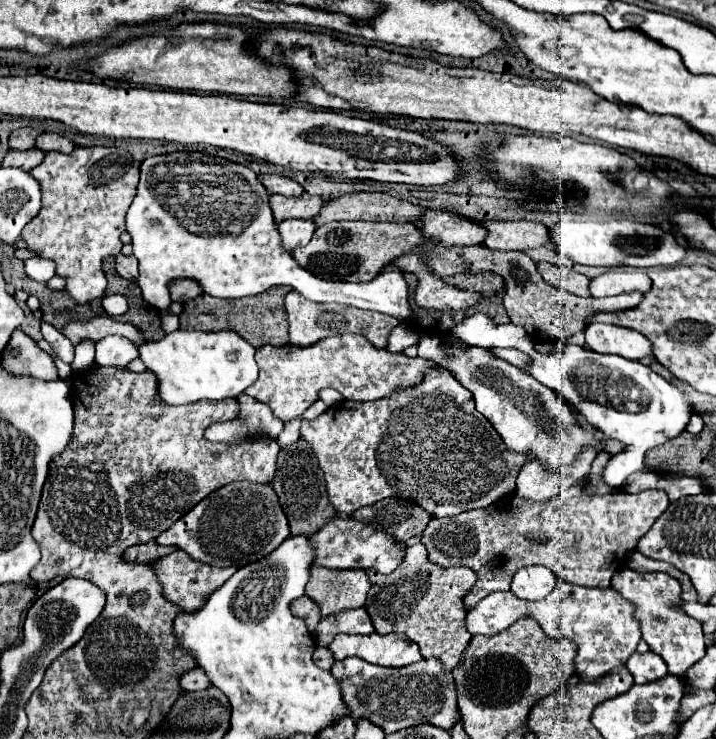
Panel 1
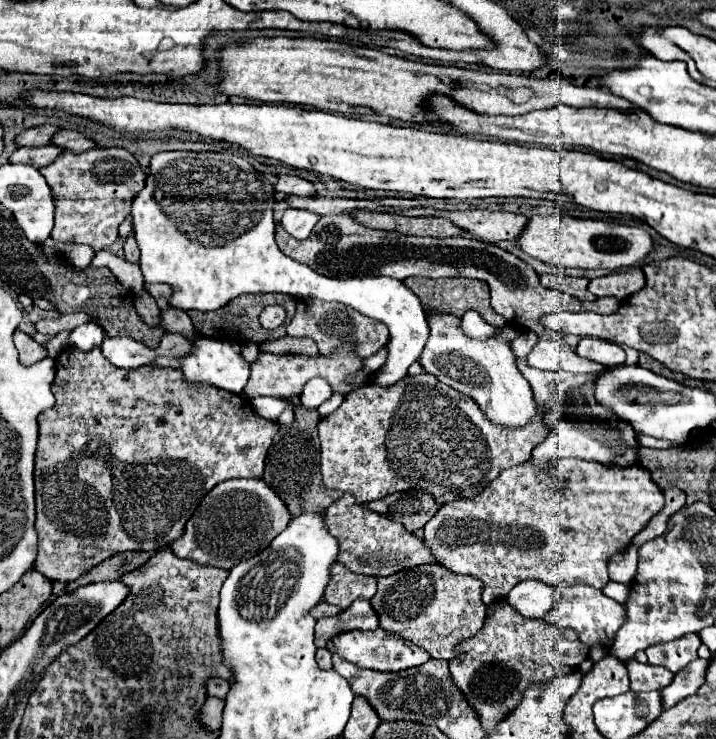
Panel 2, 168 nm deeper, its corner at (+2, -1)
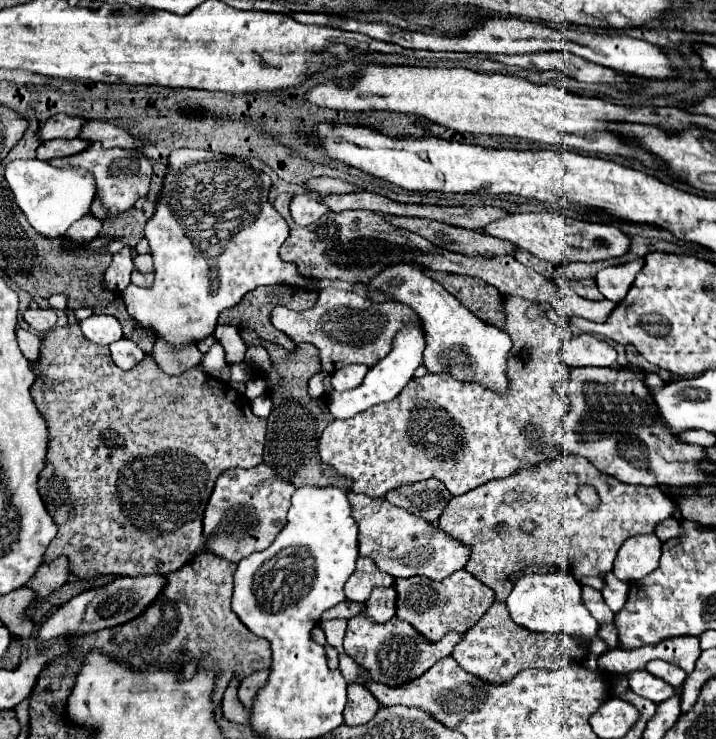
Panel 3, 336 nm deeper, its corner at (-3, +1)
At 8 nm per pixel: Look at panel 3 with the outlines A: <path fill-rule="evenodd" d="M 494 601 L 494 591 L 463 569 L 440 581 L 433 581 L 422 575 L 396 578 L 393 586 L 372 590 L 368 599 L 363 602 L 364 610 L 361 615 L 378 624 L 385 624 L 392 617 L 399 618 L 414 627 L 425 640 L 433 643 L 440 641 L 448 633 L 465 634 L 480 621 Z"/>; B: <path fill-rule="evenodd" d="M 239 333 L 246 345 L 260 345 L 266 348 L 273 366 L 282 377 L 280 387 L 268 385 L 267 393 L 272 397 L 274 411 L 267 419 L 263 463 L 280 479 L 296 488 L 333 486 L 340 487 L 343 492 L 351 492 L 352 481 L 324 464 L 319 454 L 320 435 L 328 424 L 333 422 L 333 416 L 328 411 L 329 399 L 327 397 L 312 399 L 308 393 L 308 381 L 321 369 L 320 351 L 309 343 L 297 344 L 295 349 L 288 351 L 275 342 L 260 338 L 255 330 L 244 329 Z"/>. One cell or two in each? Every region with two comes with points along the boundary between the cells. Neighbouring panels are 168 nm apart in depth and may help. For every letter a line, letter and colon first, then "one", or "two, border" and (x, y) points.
A: two, border (393, 586), (395, 592), (395, 616)
B: one

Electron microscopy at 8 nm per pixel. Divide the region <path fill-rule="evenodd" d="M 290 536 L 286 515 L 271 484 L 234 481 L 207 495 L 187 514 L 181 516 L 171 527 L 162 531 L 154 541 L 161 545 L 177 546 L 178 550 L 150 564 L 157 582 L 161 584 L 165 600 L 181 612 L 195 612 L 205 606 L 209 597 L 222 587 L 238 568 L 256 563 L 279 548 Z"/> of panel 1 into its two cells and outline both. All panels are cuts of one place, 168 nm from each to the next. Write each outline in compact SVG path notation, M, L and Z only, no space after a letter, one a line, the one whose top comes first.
M234 481L207 495L154 541L177 546L209 565L240 568L267 557L289 536L286 515L271 484Z
M177 550L157 559L150 564L150 567L157 582L161 584L165 600L181 609L181 612L195 612L200 607L205 606L209 597L238 571L237 567L217 567L203 563L203 561L197 561L182 550Z

